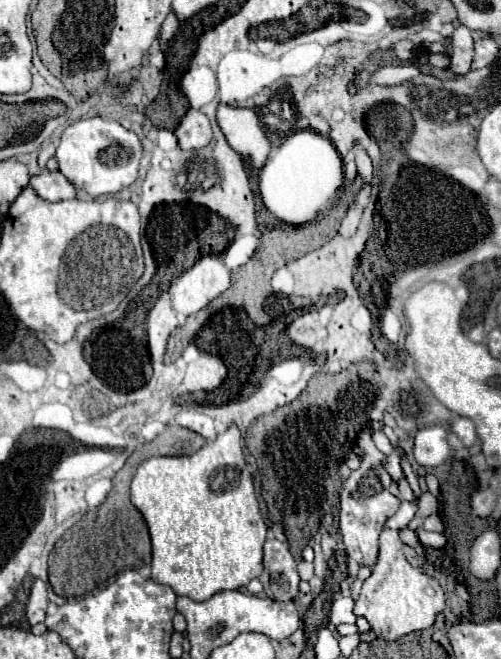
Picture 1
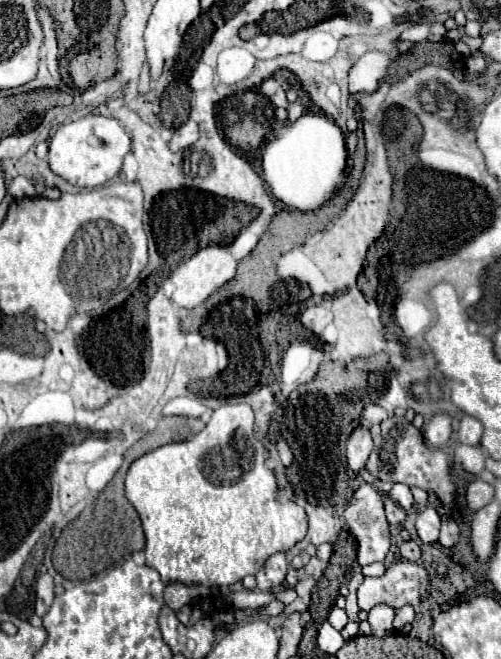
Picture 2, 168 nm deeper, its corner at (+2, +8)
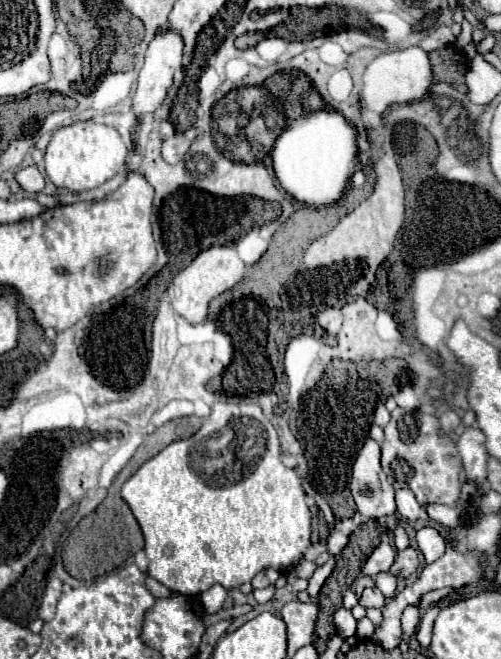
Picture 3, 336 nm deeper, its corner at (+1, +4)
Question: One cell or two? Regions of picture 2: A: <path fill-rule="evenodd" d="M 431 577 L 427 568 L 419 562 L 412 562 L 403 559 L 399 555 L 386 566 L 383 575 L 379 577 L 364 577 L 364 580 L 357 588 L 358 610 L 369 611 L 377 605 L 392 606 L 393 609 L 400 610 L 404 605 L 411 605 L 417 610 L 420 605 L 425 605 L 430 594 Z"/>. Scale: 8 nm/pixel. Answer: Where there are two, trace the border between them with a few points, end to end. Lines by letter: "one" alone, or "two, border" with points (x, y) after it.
A: one

